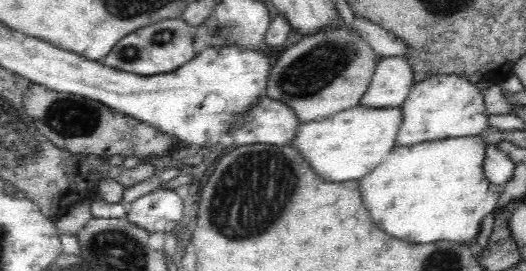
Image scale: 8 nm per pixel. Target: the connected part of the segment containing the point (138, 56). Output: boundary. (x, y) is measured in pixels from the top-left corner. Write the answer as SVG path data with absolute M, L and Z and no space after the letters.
M181 18L159 21L155 25L145 25L143 29L137 29L135 33L119 39L111 51L106 53L100 61L112 69L135 73L139 76L149 77L171 73L173 69L187 64L187 61L196 54L191 46L194 34L195 29L187 26Z

